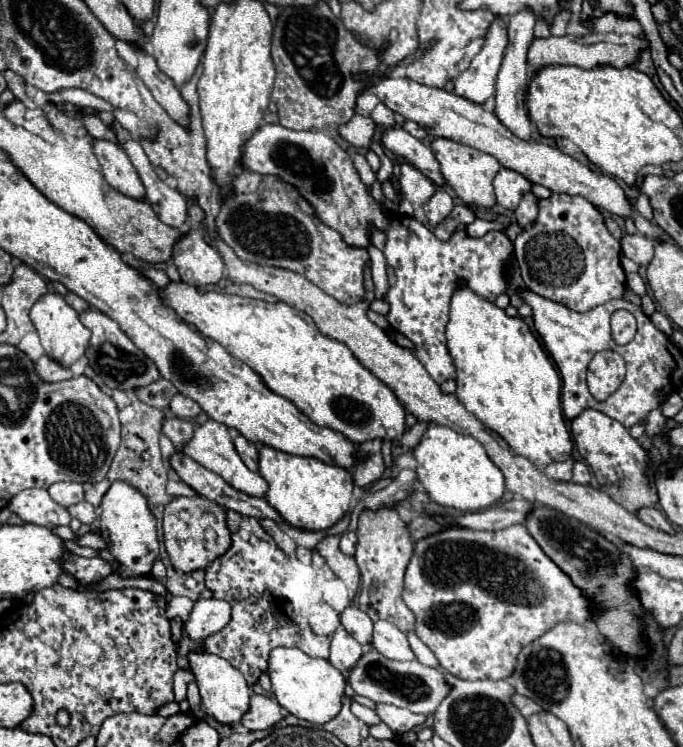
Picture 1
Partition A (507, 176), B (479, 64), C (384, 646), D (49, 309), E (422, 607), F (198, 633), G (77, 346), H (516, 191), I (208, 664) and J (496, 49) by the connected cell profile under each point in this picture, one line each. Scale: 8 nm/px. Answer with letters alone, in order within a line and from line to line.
A H
B J
C
D G
E
F
I

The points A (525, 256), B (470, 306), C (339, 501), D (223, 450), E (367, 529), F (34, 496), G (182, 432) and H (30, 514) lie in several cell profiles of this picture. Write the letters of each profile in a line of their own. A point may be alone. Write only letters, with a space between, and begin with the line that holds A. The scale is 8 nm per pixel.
A
B
C
D
E
F H
G

